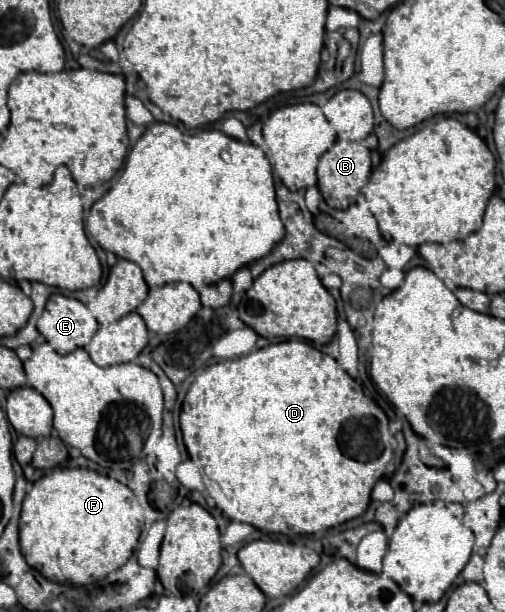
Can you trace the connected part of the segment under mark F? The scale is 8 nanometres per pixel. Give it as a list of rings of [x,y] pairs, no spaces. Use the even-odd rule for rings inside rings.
[[[53,468],[35,480],[33,488],[27,492],[19,526],[21,552],[29,566],[37,568],[53,582],[89,584],[115,572],[131,558],[143,532],[143,508],[133,490],[111,476],[89,468]]]

